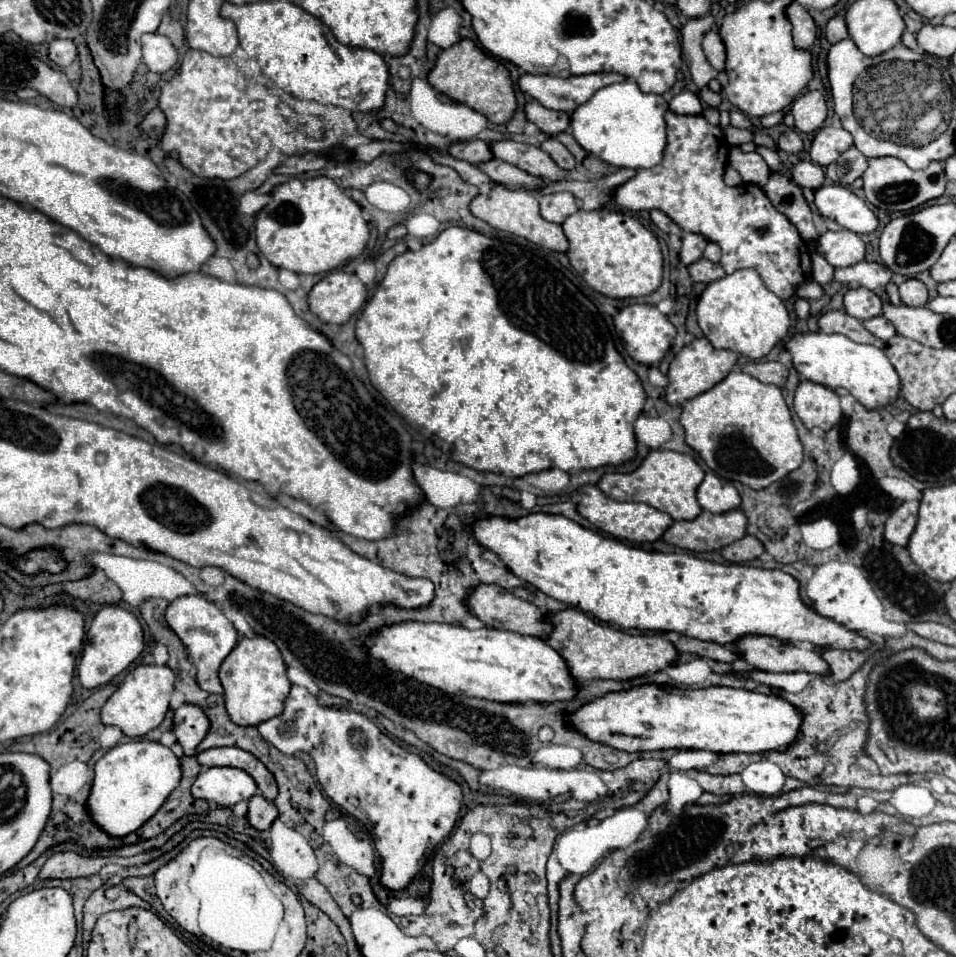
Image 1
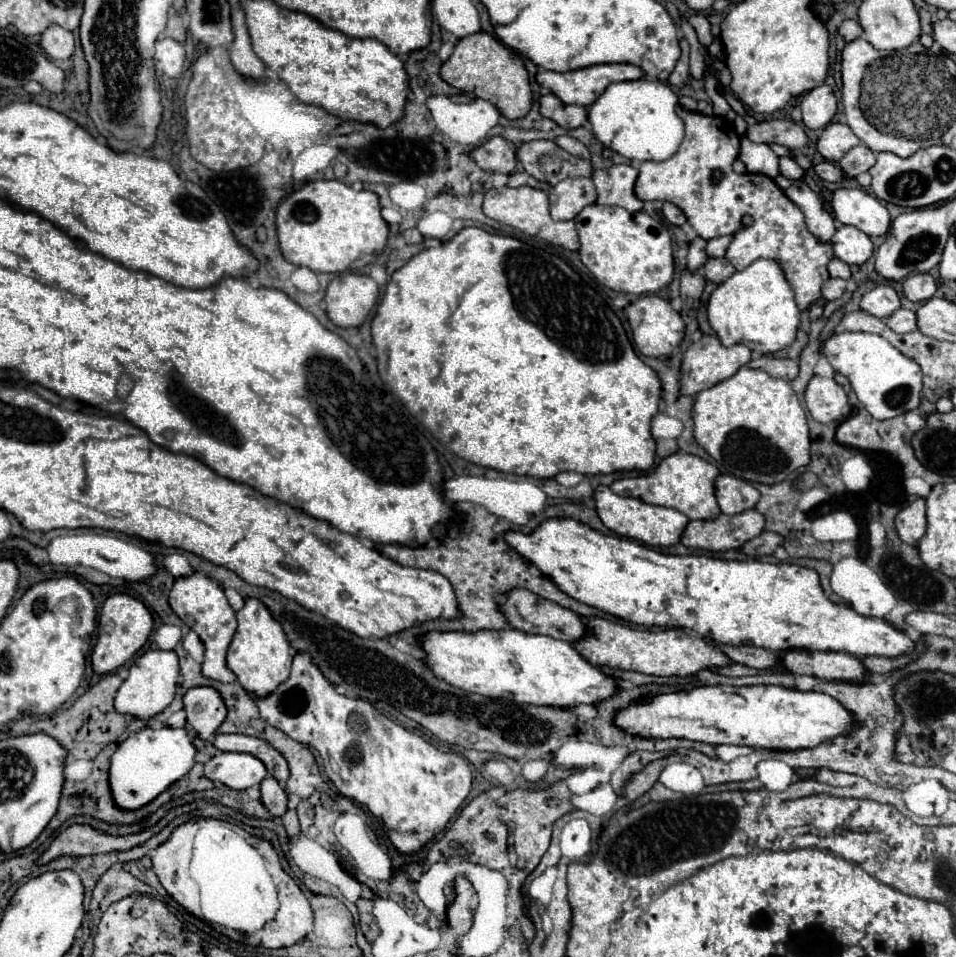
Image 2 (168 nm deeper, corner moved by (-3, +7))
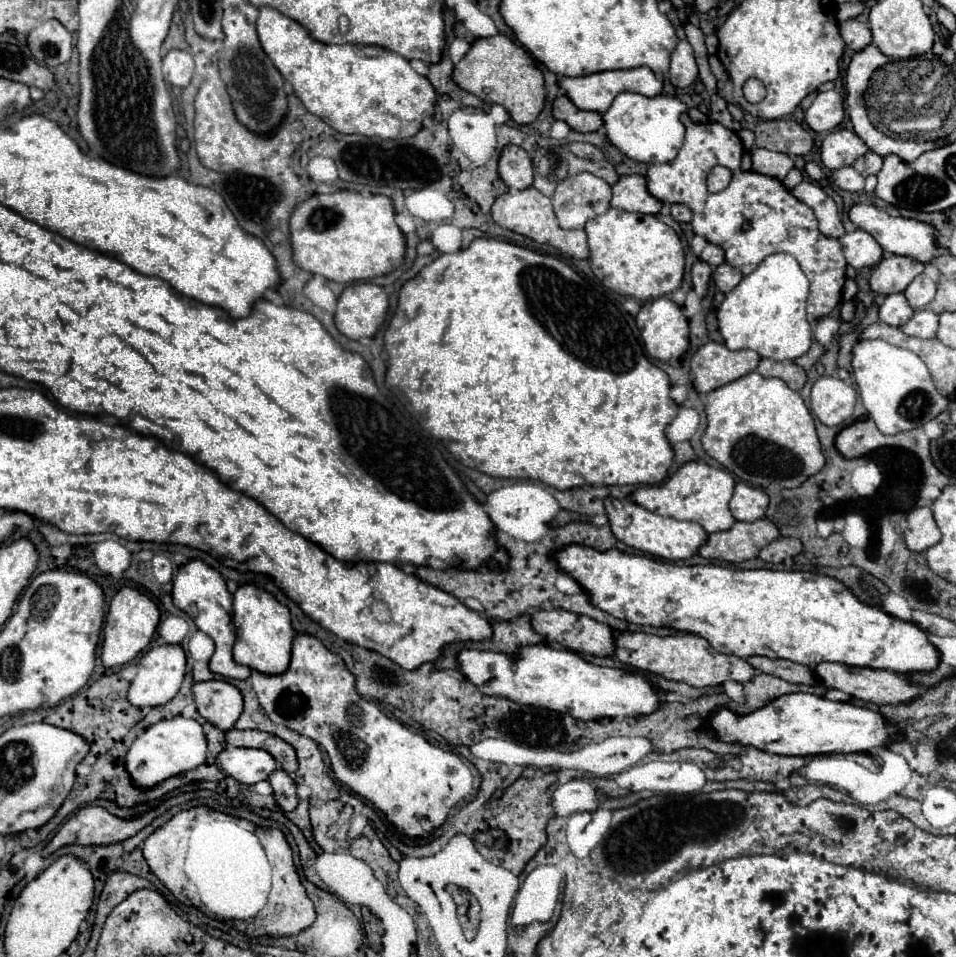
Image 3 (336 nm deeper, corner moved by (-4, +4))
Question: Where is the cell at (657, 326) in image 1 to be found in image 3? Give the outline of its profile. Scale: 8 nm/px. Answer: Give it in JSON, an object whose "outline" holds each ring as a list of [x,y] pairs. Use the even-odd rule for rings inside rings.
{"outline":[[[654,298],[644,302],[636,316],[636,326],[640,328],[648,356],[654,360],[680,358],[688,348],[688,318],[682,314],[682,308],[668,298]]]}

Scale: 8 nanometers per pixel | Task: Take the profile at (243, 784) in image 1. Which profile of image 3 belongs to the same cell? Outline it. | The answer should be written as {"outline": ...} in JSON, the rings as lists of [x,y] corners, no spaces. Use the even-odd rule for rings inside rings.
{"outline":[[[226,748],[218,754],[218,766],[240,784],[256,784],[266,780],[278,768],[278,762],[258,748]]]}

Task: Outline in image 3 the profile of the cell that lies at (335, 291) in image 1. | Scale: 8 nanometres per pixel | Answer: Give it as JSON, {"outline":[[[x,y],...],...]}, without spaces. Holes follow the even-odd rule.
{"outline":[[[354,282],[344,288],[334,312],[336,328],[352,338],[372,338],[388,312],[386,292],[372,282]]]}

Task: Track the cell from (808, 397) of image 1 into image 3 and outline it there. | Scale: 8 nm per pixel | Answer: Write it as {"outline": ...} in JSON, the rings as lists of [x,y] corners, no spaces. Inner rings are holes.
{"outline":[[[822,376],[812,386],[810,408],[826,426],[838,426],[852,416],[856,404],[856,390],[840,378]]]}

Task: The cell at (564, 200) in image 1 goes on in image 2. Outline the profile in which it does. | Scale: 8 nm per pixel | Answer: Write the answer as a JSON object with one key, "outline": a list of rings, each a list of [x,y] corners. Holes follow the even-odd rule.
{"outline":[[[567,177],[549,191],[551,217],[555,221],[575,219],[583,207],[597,201],[595,185],[589,177]]]}

